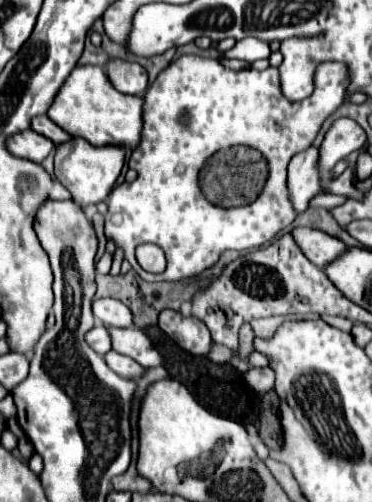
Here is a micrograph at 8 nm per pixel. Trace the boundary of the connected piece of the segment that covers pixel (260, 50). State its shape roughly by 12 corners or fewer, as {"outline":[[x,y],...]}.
{"outline":[[250,37],[224,53],[228,59],[252,63],[268,59],[270,47]]}

